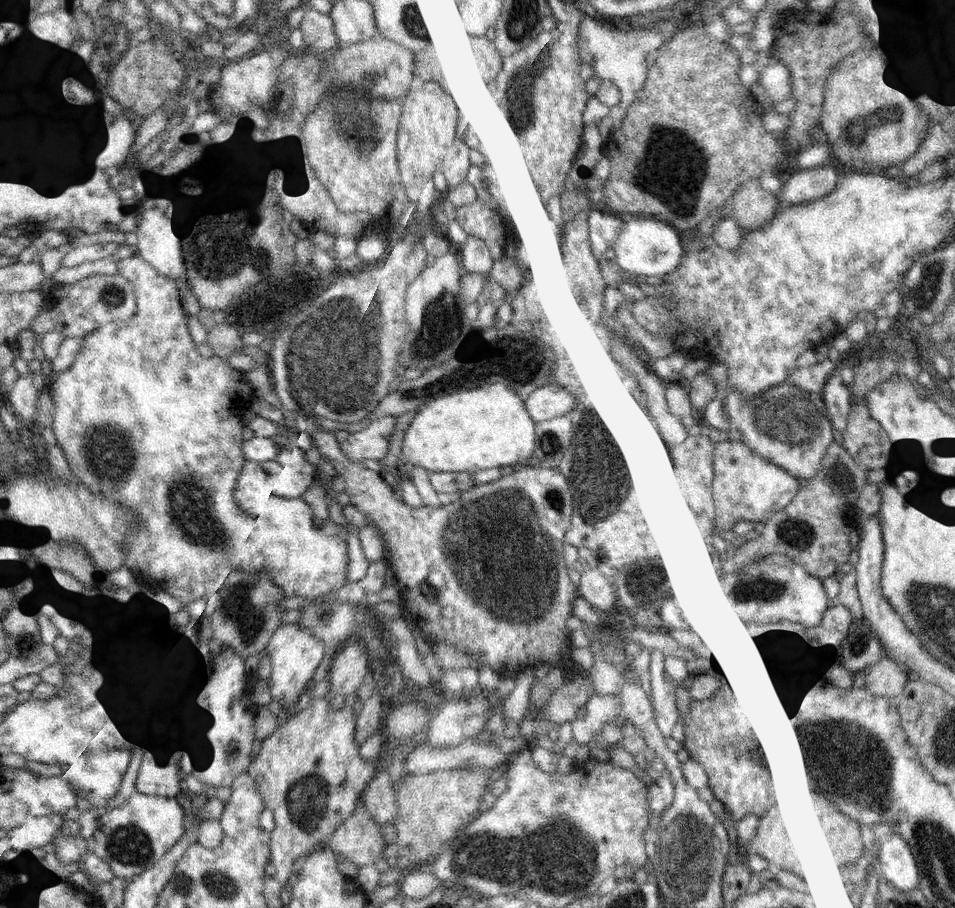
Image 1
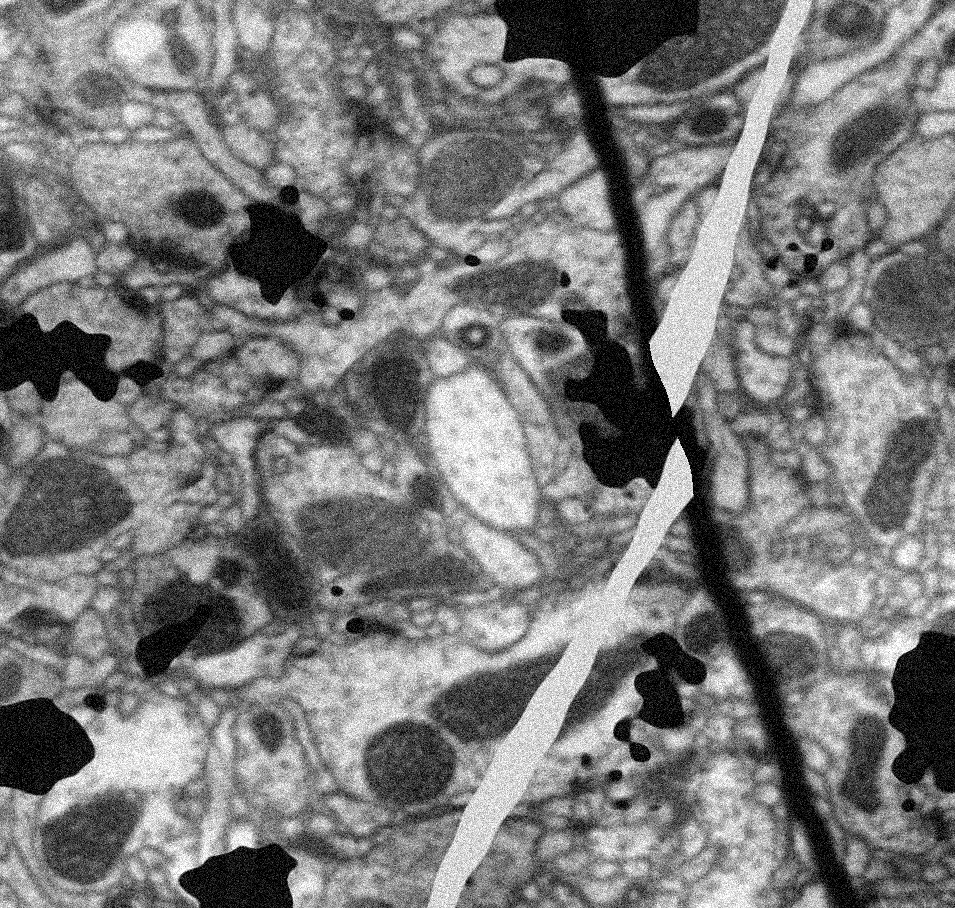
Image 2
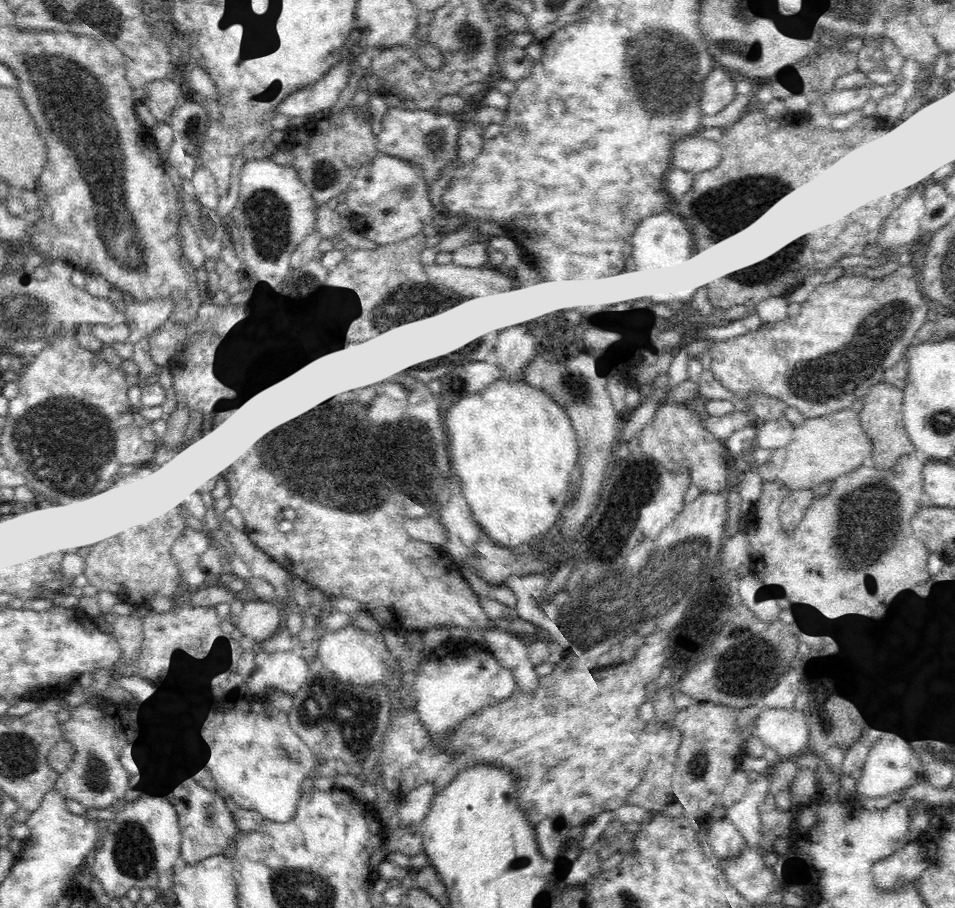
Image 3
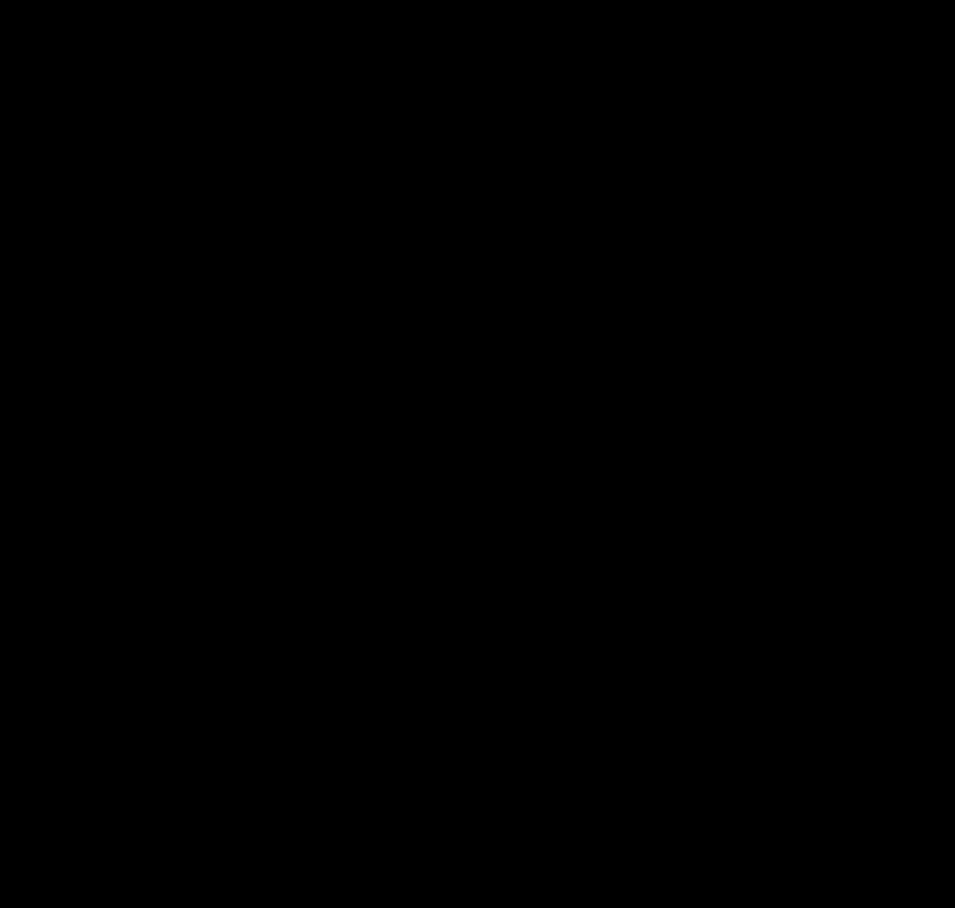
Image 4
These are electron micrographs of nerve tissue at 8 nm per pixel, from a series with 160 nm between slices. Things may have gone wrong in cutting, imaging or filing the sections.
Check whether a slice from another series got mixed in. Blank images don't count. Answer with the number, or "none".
none

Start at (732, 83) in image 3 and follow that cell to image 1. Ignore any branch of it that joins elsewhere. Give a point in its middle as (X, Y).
(804, 186)

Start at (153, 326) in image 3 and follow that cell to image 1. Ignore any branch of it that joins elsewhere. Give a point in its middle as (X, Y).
(665, 713)

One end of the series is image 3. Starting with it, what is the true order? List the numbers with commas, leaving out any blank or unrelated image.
3, 1, 2

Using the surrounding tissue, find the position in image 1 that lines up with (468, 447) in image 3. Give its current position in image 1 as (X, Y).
(499, 458)

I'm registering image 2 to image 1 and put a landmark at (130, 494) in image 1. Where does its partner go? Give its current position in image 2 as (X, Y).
(456, 750)

